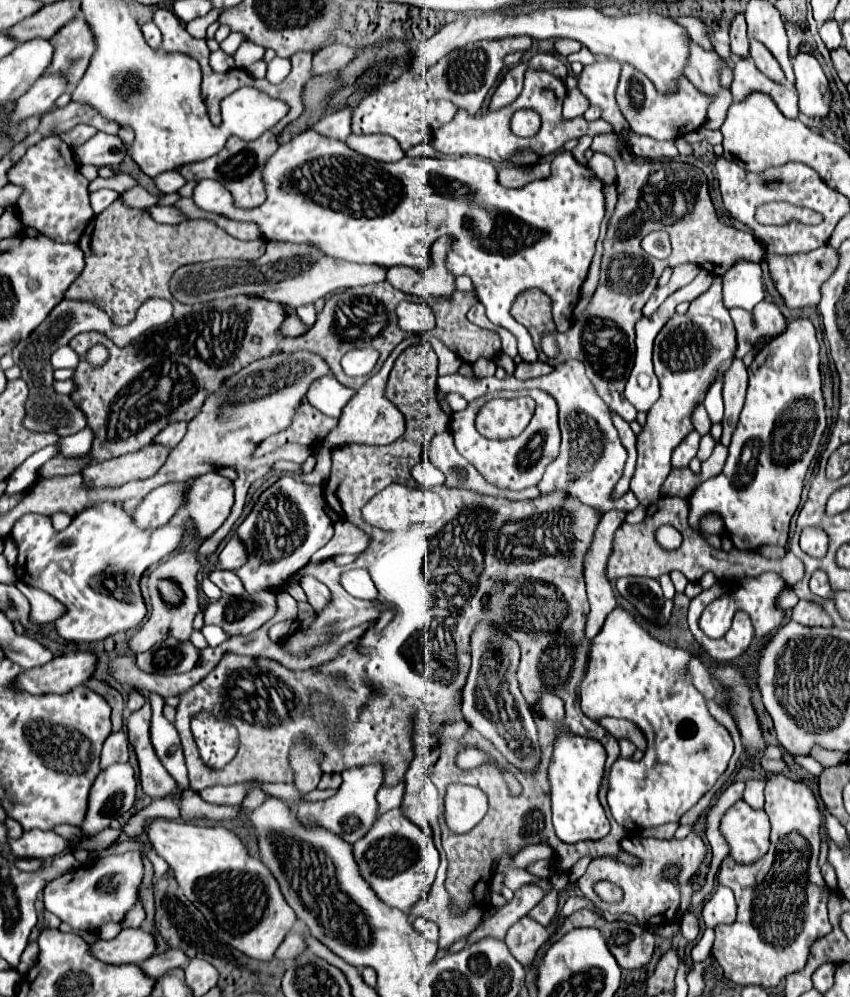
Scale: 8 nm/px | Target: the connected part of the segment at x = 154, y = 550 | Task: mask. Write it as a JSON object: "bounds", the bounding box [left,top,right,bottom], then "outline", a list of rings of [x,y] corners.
{"bounds":[11,502,183,642],"outline":[[[103,502],[77,514],[63,532],[55,532],[49,518],[27,514],[13,526],[11,538],[19,548],[17,578],[27,586],[45,590],[65,606],[65,614],[53,622],[57,634],[69,642],[95,642],[115,632],[131,630],[143,622],[147,610],[139,590],[139,578],[149,566],[153,566],[153,562],[161,562],[165,556],[177,550],[183,538],[183,528],[165,524],[157,530],[137,530],[129,518],[129,512],[121,508],[121,502]]]}

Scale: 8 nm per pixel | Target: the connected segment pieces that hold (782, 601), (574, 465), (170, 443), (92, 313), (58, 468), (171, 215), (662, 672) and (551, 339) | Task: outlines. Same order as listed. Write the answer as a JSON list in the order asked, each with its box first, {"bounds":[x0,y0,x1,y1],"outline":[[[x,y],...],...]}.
[{"bounds":[777,586,799,612],"outline":[[[787,586],[785,590],[781,590],[781,596],[777,596],[777,604],[779,604],[783,610],[787,610],[787,612],[797,604],[797,600],[799,600],[797,594],[795,594],[793,588],[789,588],[789,586]]]},{"bounds":[437,359,639,512],"outline":[[[577,359],[561,362],[555,366],[555,370],[547,376],[533,378],[533,380],[517,380],[513,376],[509,378],[467,378],[461,374],[449,374],[449,376],[439,376],[437,388],[445,394],[457,392],[461,394],[467,402],[473,398],[479,398],[489,392],[497,390],[523,390],[523,388],[539,388],[547,394],[551,394],[557,400],[559,406],[559,430],[561,430],[561,452],[559,456],[547,466],[541,482],[537,484],[541,494],[551,494],[551,492],[563,492],[571,498],[577,498],[579,502],[593,506],[597,512],[607,512],[607,510],[623,510],[631,512],[635,506],[639,506],[636,496],[628,491],[625,498],[613,502],[609,498],[611,490],[615,488],[617,480],[623,474],[623,466],[627,460],[627,450],[619,440],[619,434],[611,422],[609,408],[597,392],[593,390],[593,384],[585,376],[585,366]]]},{"bounds":[155,422,187,448],"outline":[[[177,422],[177,424],[169,424],[165,430],[161,430],[155,438],[157,444],[161,446],[167,446],[167,448],[173,448],[183,436],[185,436],[185,426],[187,422]]]},{"bounds":[13,300,143,436],"outline":[[[61,300],[61,304],[57,304],[51,314],[45,318],[45,322],[41,322],[41,326],[37,326],[37,330],[33,330],[33,334],[27,340],[21,340],[15,348],[13,348],[13,360],[15,364],[21,368],[23,372],[23,380],[29,386],[29,402],[27,402],[27,416],[25,416],[25,426],[29,430],[37,430],[37,432],[55,432],[59,436],[71,436],[79,430],[83,430],[87,426],[85,422],[85,414],[73,404],[73,400],[69,396],[57,394],[51,386],[53,382],[53,368],[49,364],[49,356],[59,348],[65,346],[75,334],[95,331],[105,334],[111,340],[119,340],[121,344],[129,344],[131,340],[139,338],[143,334],[143,328],[139,326],[137,320],[129,322],[127,326],[119,326],[113,324],[111,318],[93,302],[84,302],[83,300]]]},{"bounds":[37,456,91,478],"outline":[[[85,456],[81,458],[81,462],[69,462],[69,458],[51,458],[49,462],[45,462],[39,472],[37,472],[37,478],[53,478],[57,474],[73,474],[73,472],[79,472],[91,458]]]},{"bounds":[145,206,183,224],"outline":[[[151,206],[151,208],[145,208],[147,214],[159,222],[159,224],[177,224],[177,222],[183,222],[177,214],[177,210],[173,210],[173,206]]]},{"bounds":[579,610,733,830],"outline":[[[613,610],[607,618],[605,618],[605,624],[601,628],[601,632],[591,638],[591,644],[589,644],[589,652],[587,652],[587,668],[585,668],[585,674],[583,674],[583,680],[581,680],[581,690],[579,690],[579,700],[581,700],[581,710],[587,718],[599,722],[603,716],[611,716],[611,718],[625,718],[625,720],[631,720],[635,722],[641,732],[645,734],[647,738],[647,750],[645,750],[645,758],[641,762],[631,762],[631,760],[617,760],[613,766],[611,766],[611,772],[609,772],[609,792],[607,792],[607,802],[609,802],[609,808],[611,808],[611,814],[615,818],[617,824],[621,824],[623,828],[629,828],[629,830],[635,830],[635,828],[653,828],[653,826],[661,826],[661,824],[667,824],[667,822],[677,822],[681,818],[683,812],[687,812],[693,804],[697,804],[697,800],[709,790],[713,788],[715,780],[725,772],[727,764],[729,764],[729,758],[733,754],[733,740],[729,736],[729,732],[713,720],[713,716],[709,714],[707,706],[705,706],[705,698],[701,692],[697,692],[697,688],[691,684],[687,672],[679,672],[679,662],[671,662],[671,646],[659,642],[657,638],[653,638],[629,612],[625,610]]]},{"bounds":[541,333,559,358],"outline":[[[544,333],[541,338],[541,350],[549,357],[555,358],[559,353],[559,347],[555,336],[551,333]]]}]

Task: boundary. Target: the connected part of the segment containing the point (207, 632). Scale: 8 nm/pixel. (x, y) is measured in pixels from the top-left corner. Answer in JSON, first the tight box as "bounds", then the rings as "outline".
{"bounds":[201,626,229,646],"outline":[[[203,626],[201,628],[201,632],[203,632],[203,636],[205,636],[205,640],[207,640],[207,644],[209,646],[217,646],[217,644],[221,644],[225,638],[229,638],[219,626]]]}

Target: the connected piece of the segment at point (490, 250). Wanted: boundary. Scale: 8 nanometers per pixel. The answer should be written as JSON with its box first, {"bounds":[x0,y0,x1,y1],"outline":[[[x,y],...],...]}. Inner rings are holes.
{"bounds":[191,130,605,362],"outline":[[[305,130],[291,142],[279,146],[277,152],[269,158],[263,168],[263,184],[267,200],[253,210],[237,210],[231,198],[225,196],[225,188],[213,180],[197,182],[191,198],[201,210],[215,212],[239,222],[255,222],[261,230],[261,238],[267,238],[269,242],[275,240],[309,244],[331,258],[379,264],[387,268],[409,266],[419,272],[429,272],[433,266],[433,242],[443,234],[451,234],[455,238],[455,246],[447,256],[449,270],[453,270],[457,276],[467,274],[473,278],[479,302],[487,308],[487,318],[517,338],[519,356],[525,362],[535,362],[537,350],[533,348],[527,328],[509,314],[513,300],[527,288],[543,290],[553,302],[557,332],[566,332],[573,322],[579,290],[595,254],[599,226],[605,216],[603,182],[593,174],[593,170],[575,162],[571,152],[559,152],[555,156],[553,174],[549,178],[529,182],[523,188],[503,188],[497,182],[495,166],[489,160],[477,156],[459,156],[447,160],[405,156],[395,164],[385,164],[349,150],[345,142],[321,138],[313,134],[313,130]],[[437,208],[443,210],[439,222],[435,222]]]}

